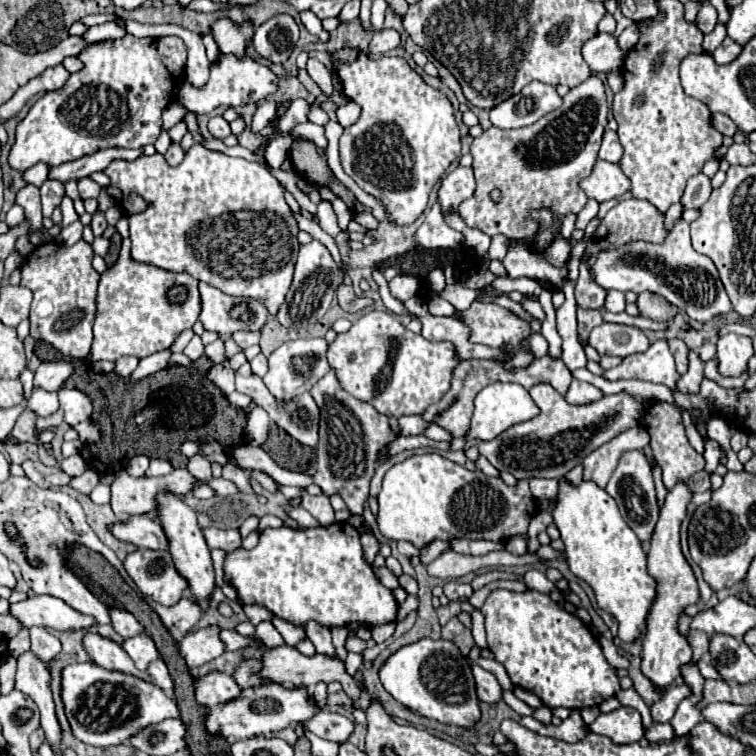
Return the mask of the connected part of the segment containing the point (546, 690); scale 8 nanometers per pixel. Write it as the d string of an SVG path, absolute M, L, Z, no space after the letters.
M496 588L482 606L488 646L506 668L512 684L534 692L548 708L594 708L620 690L616 668L602 654L598 638L576 616L536 590L512 592Z

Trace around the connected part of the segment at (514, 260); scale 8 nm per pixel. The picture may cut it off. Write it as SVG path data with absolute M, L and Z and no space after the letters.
M512 240L512 242L514 242L512 248L516 248L516 252L508 252L506 258L502 260L502 264L508 270L508 276L512 276L512 278L532 276L540 282L548 282L548 284L560 288L566 268L554 268L544 260L544 256L530 252L530 248L526 244L522 244L518 240Z

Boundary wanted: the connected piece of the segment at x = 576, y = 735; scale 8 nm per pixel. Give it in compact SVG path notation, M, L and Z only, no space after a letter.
M572 712L570 718L566 718L560 726L554 726L554 724L542 724L538 722L536 718L532 716L522 716L518 720L522 726L542 734L542 736L550 736L550 738L558 738L558 740L564 740L564 742L578 742L586 736L586 730L584 730L584 722L580 718L580 712Z

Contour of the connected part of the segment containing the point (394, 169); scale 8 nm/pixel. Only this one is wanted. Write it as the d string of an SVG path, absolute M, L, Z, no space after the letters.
M358 50L358 58L354 62L346 64L334 60L334 68L342 84L342 94L362 108L360 120L348 126L340 138L342 168L364 192L372 194L384 204L384 208L390 212L390 220L398 224L412 224L424 212L434 182L460 156L460 130L454 108L450 100L440 90L428 86L402 56L372 60Z

